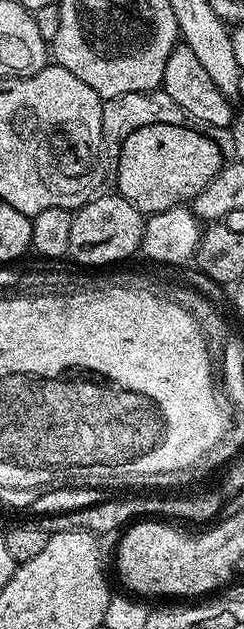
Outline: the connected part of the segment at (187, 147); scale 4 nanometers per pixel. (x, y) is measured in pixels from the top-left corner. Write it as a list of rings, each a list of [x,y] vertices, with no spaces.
[[[152,125],[139,127],[135,135],[127,135],[119,155],[115,189],[142,215],[167,211],[176,205],[192,202],[199,191],[203,191],[221,170],[222,146],[216,145],[208,132],[193,128],[197,127]]]

